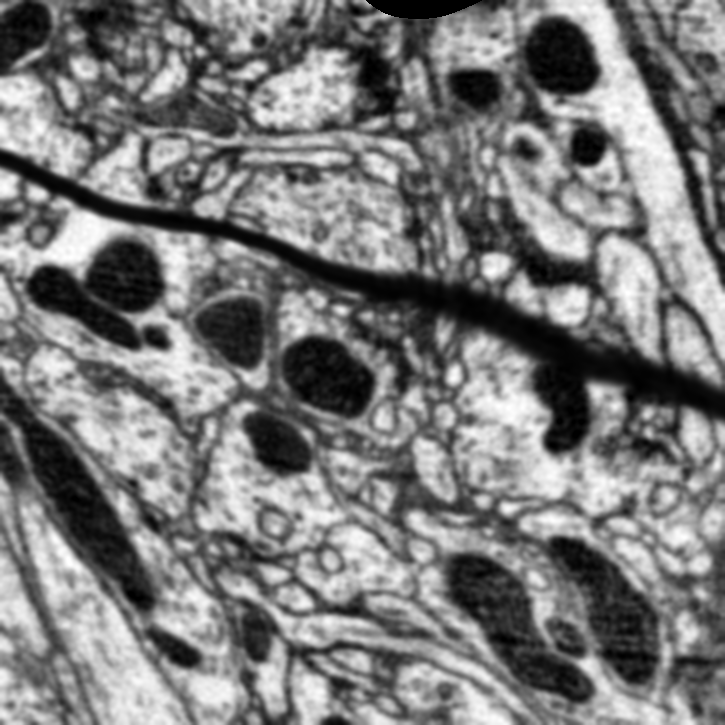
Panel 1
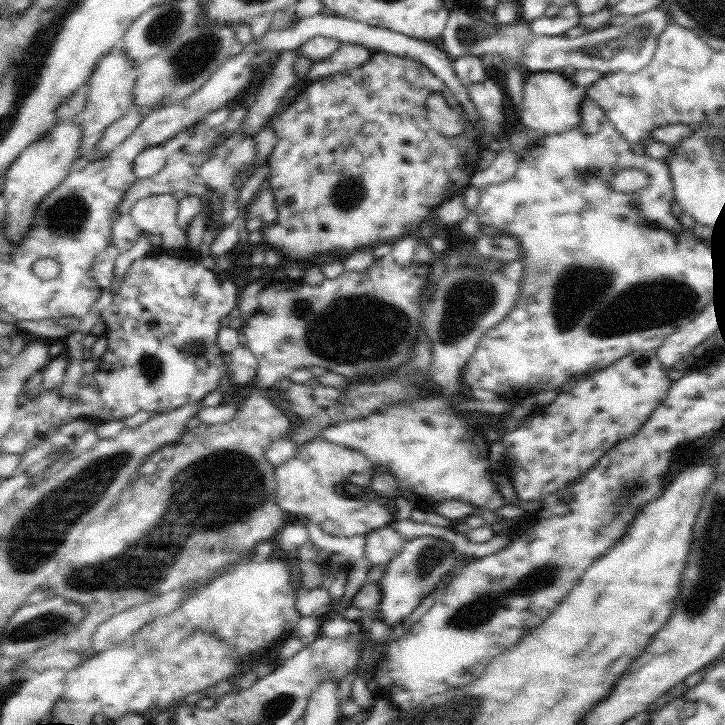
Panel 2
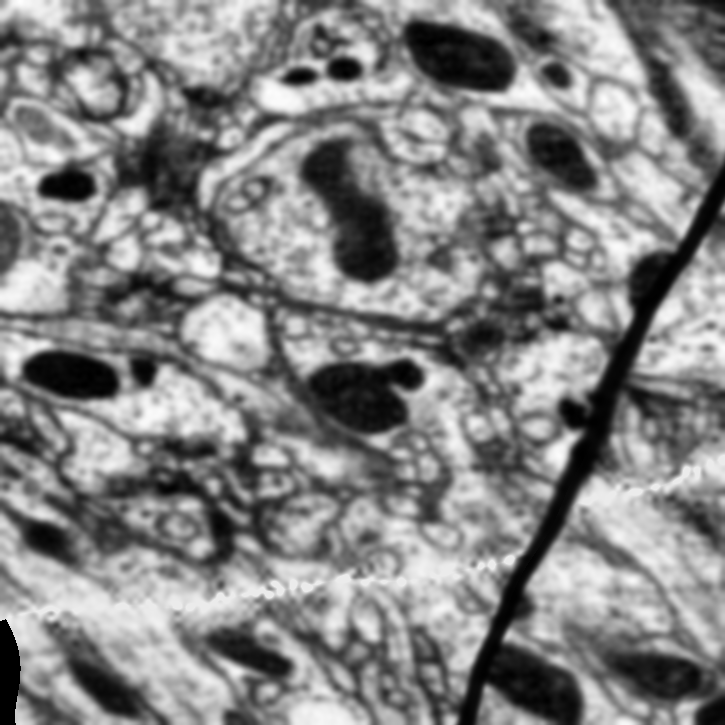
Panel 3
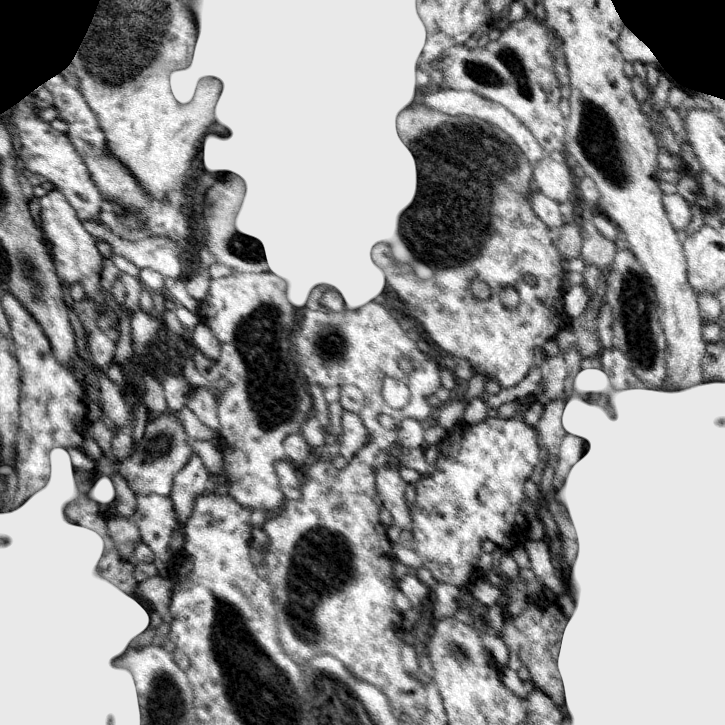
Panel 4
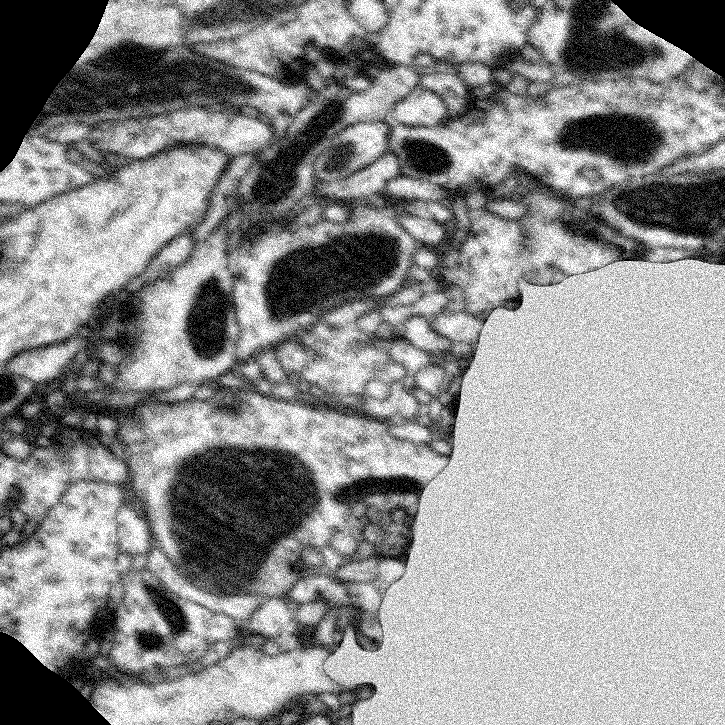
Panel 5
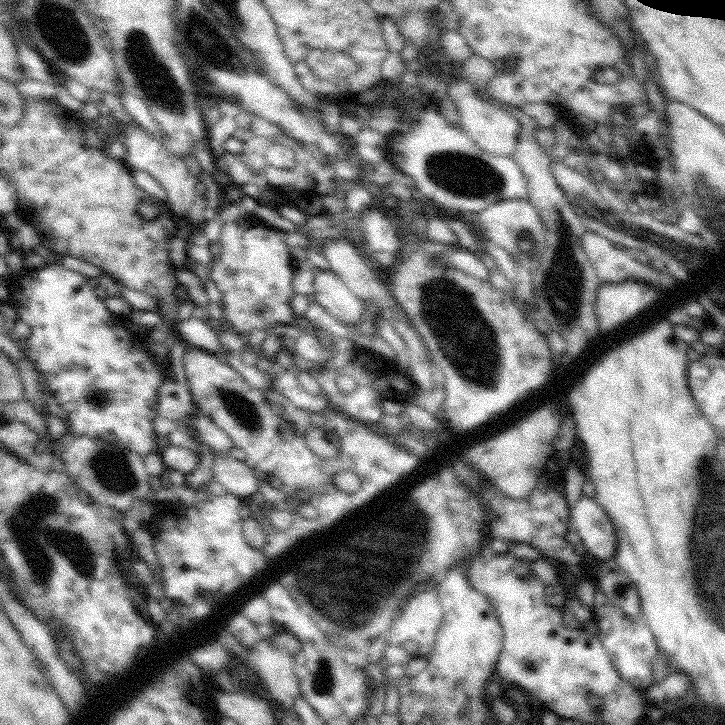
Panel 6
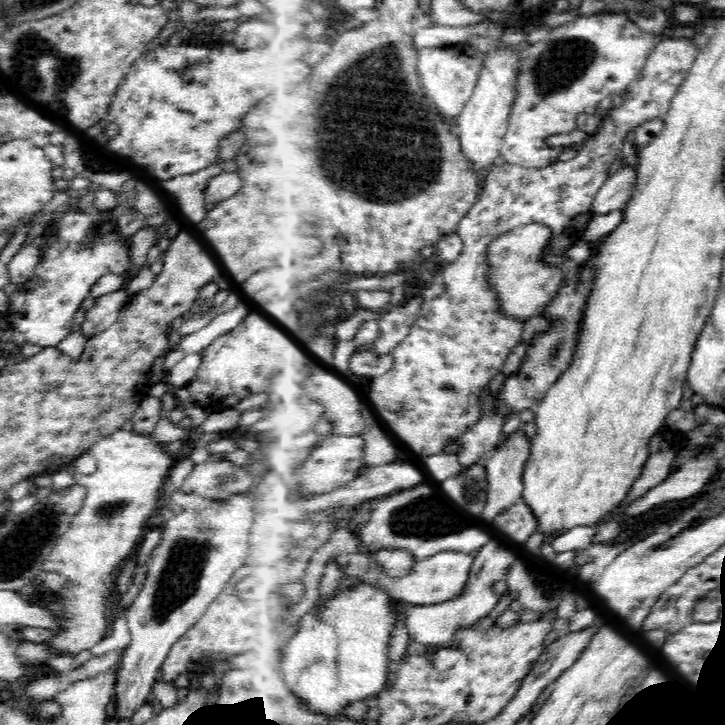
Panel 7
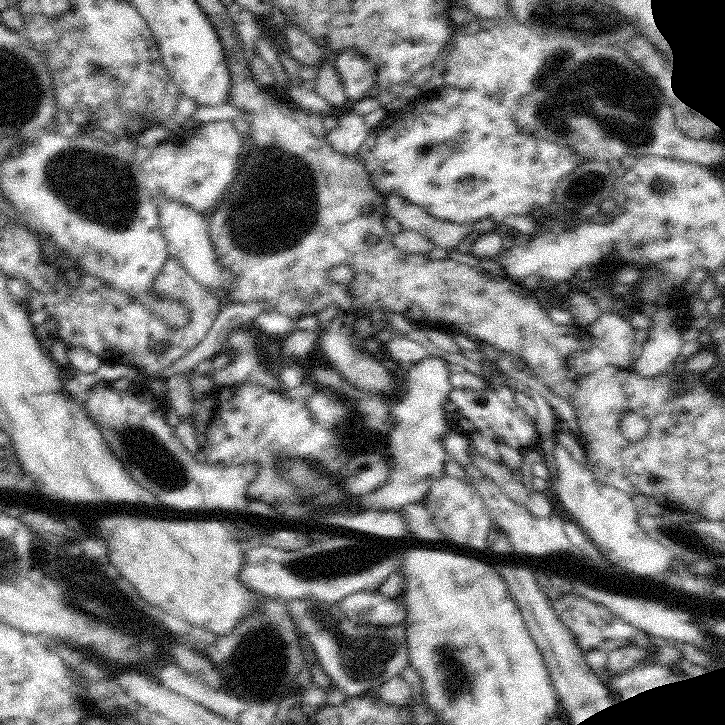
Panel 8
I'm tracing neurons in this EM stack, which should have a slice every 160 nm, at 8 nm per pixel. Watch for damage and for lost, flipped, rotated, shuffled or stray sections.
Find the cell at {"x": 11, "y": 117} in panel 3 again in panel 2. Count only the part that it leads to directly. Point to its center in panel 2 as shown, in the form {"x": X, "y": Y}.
{"x": 631, "y": 44}

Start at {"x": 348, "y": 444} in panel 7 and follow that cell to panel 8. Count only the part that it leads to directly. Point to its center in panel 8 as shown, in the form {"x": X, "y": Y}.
{"x": 464, "y": 513}

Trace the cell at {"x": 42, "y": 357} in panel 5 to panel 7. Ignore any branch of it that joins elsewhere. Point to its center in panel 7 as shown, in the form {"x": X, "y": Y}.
{"x": 614, "y": 195}

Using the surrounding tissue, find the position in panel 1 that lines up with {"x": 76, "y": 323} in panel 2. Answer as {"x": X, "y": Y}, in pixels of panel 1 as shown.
{"x": 656, "y": 404}

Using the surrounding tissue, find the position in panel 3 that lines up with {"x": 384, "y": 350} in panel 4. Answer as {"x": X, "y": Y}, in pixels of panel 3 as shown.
{"x": 405, "y": 372}

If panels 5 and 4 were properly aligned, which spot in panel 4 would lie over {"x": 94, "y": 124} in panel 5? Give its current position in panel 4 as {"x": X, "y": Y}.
{"x": 29, "y": 212}

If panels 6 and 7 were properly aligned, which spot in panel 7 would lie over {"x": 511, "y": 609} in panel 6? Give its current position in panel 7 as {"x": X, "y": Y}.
{"x": 541, "y": 97}

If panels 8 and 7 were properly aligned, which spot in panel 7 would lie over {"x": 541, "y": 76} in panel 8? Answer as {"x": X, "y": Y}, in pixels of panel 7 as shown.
{"x": 72, "y": 61}

